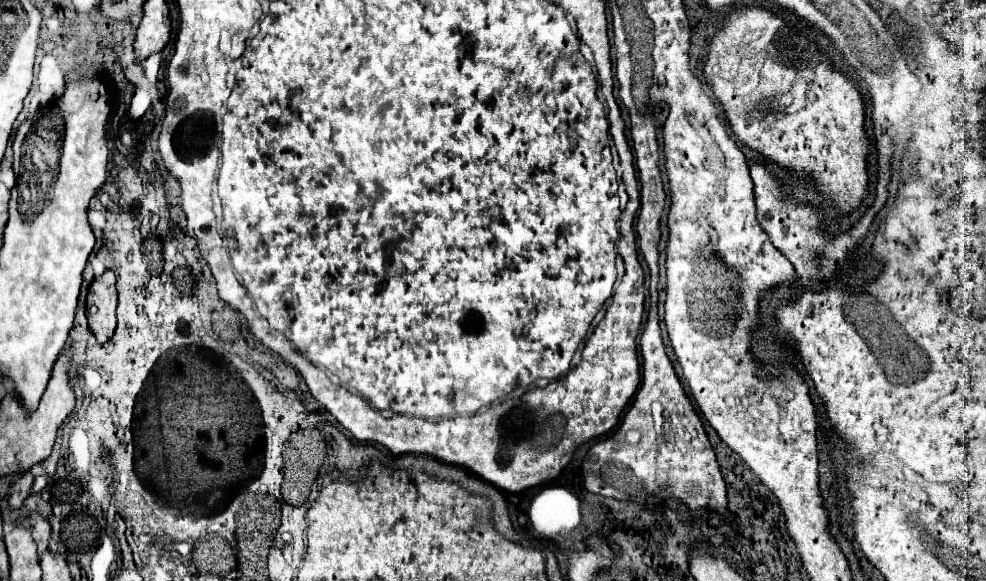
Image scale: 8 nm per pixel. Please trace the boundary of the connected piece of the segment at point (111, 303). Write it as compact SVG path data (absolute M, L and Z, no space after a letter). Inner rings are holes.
M105 271L103 275L95 277L93 283L89 285L89 295L87 295L87 323L91 327L99 329L115 329L117 319L115 319L115 309L117 309L117 289L115 289L115 273Z

